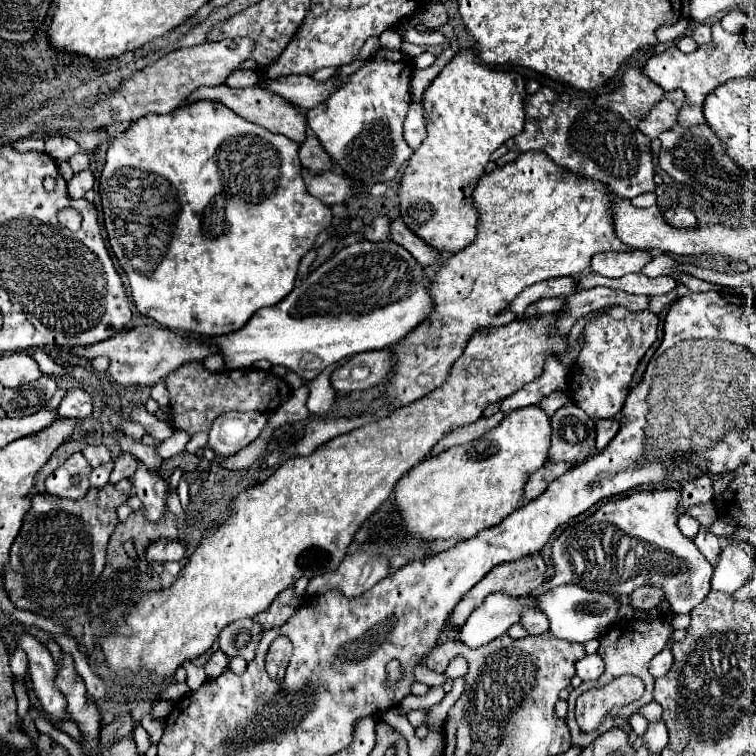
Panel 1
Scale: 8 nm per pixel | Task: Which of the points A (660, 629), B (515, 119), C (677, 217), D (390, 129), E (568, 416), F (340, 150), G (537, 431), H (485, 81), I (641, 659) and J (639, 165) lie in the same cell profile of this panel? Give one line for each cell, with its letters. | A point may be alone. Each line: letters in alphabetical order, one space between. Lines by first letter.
A I
B H
C
D F
E
G
J

